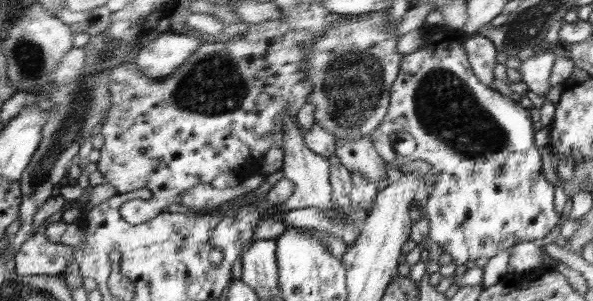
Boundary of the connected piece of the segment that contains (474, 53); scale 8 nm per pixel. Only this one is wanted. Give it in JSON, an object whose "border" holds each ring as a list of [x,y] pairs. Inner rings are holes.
{"border":[[[481,35],[471,36],[463,43],[471,71],[481,80],[481,83],[492,87],[495,81],[494,67],[497,64],[497,49],[487,38]]]}

